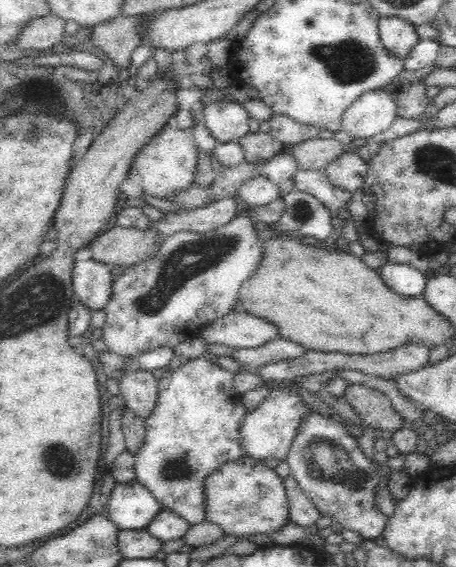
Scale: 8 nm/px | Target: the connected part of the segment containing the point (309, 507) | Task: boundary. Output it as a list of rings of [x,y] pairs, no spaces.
[[[289,478],[285,481],[284,488],[289,504],[289,521],[302,528],[317,523],[320,512],[301,491],[297,481]]]

